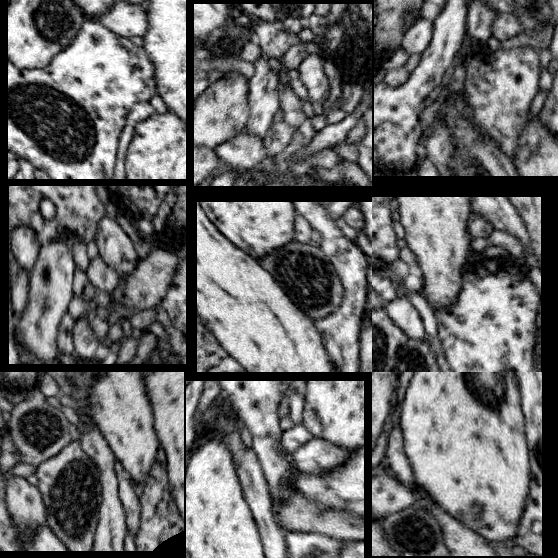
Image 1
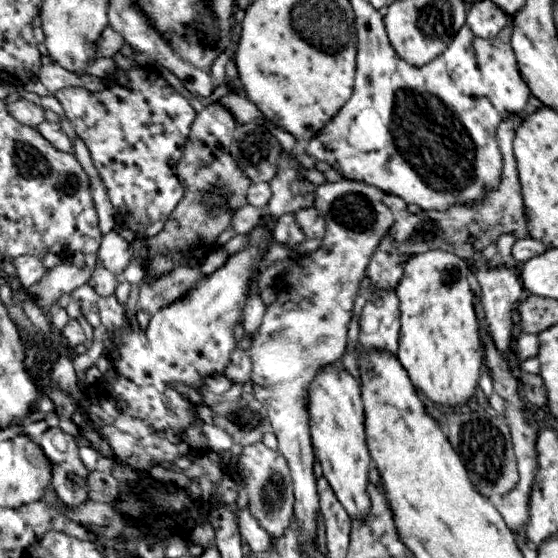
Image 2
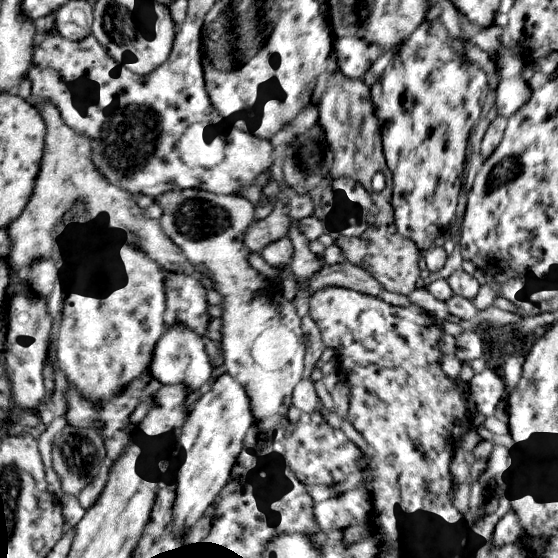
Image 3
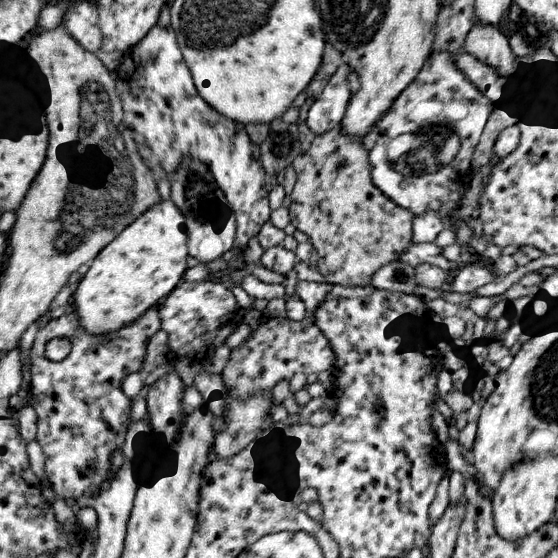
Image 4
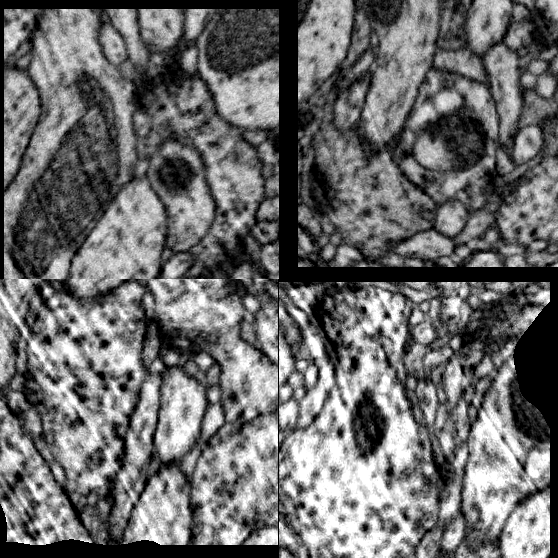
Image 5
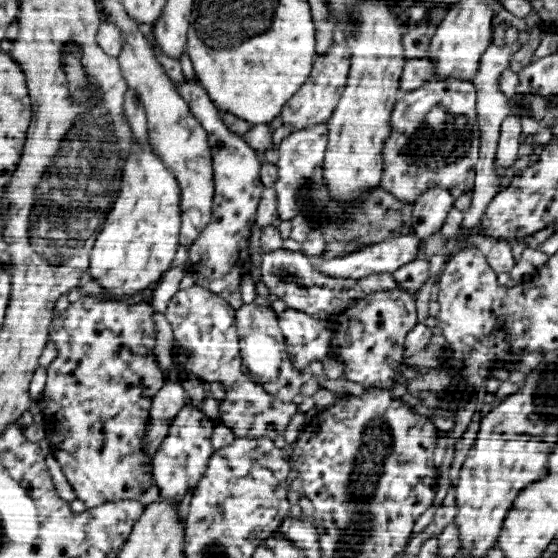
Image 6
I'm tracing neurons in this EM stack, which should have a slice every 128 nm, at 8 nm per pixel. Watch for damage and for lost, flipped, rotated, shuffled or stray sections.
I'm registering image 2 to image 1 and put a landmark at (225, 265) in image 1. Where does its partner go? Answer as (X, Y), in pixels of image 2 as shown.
(416, 438)

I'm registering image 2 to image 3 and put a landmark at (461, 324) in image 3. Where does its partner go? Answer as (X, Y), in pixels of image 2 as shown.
(85, 316)

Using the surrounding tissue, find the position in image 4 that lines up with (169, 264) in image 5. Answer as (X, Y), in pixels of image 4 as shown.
(191, 270)

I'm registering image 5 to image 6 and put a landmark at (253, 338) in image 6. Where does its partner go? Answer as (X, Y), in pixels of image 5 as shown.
(252, 305)

